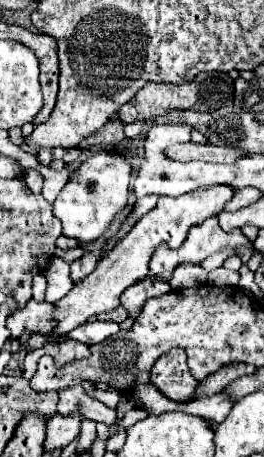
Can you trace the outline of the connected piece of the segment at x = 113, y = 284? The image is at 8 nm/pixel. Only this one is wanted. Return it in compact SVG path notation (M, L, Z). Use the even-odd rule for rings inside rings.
M205 187L179 197L159 197L155 209L151 209L141 221L137 221L137 225L133 227L133 231L129 231L129 235L125 235L115 243L115 247L97 263L95 271L87 275L81 283L73 285L73 289L55 303L55 309L51 313L51 319L57 323L53 335L67 335L69 331L85 323L89 317L115 309L119 305L121 293L129 285L147 277L149 261L161 243L165 243L169 249L179 249L189 229L193 225L203 223L207 217L221 213L225 203L233 197L233 193L235 191L231 187L209 187L209 189Z

